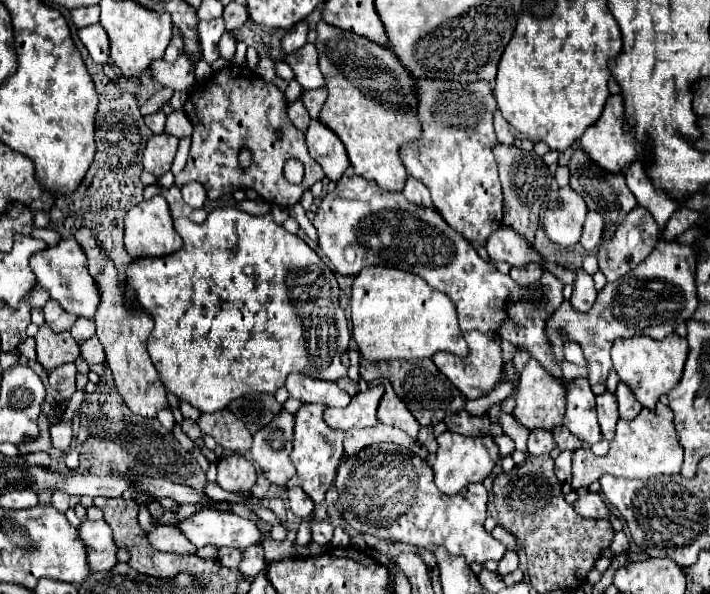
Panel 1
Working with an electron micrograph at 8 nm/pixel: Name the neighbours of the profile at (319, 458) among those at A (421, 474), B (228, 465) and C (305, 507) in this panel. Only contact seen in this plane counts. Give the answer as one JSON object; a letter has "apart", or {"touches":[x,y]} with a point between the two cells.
{"A":{"touches":[336,470]},"B":"apart","C":{"touches":[304,491]}}

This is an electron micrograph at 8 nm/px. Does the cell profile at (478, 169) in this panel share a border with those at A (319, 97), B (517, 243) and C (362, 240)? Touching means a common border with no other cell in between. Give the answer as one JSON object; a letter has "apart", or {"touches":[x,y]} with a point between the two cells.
{"A":"apart","B":{"touches":[492,232]},"C":{"touches":[453,228]}}

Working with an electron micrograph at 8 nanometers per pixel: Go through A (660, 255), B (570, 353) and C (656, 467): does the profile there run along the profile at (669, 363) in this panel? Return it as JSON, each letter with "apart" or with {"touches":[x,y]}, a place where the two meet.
{"A":{"touches":[632,336]},"B":"apart","C":{"touches":[651,408]}}

